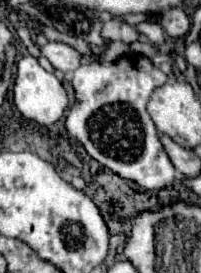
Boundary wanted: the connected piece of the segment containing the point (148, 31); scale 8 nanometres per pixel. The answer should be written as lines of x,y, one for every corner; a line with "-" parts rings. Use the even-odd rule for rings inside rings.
141,22
141,24
137,24
137,30
139,30
149,42
153,42
155,46
163,46
163,42
165,42
165,32
163,32
163,28
161,28
157,22

